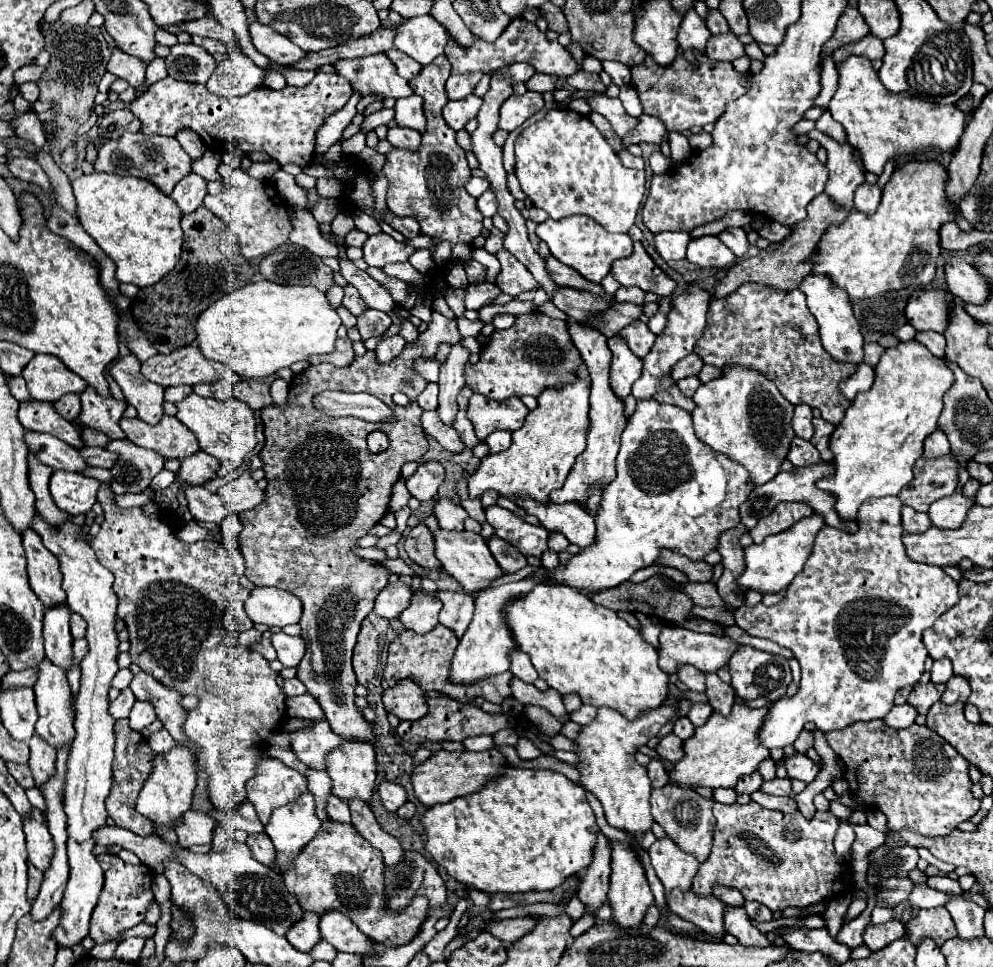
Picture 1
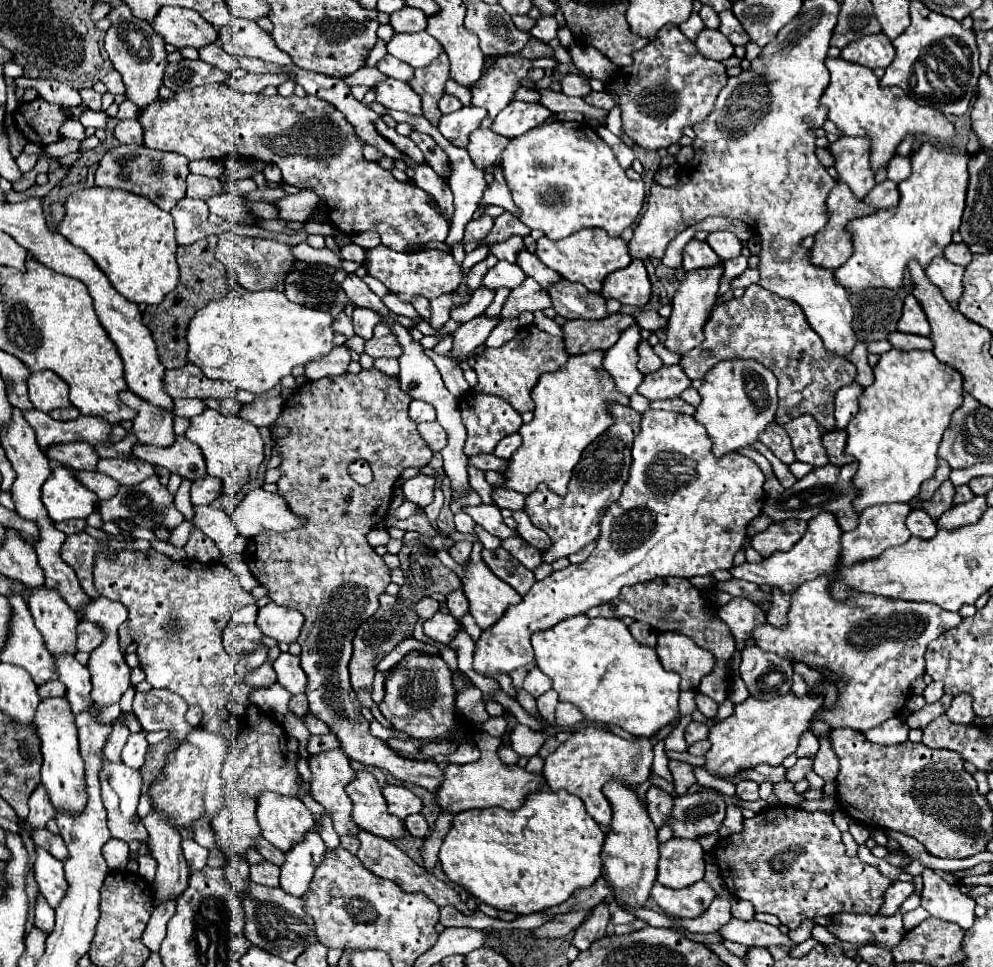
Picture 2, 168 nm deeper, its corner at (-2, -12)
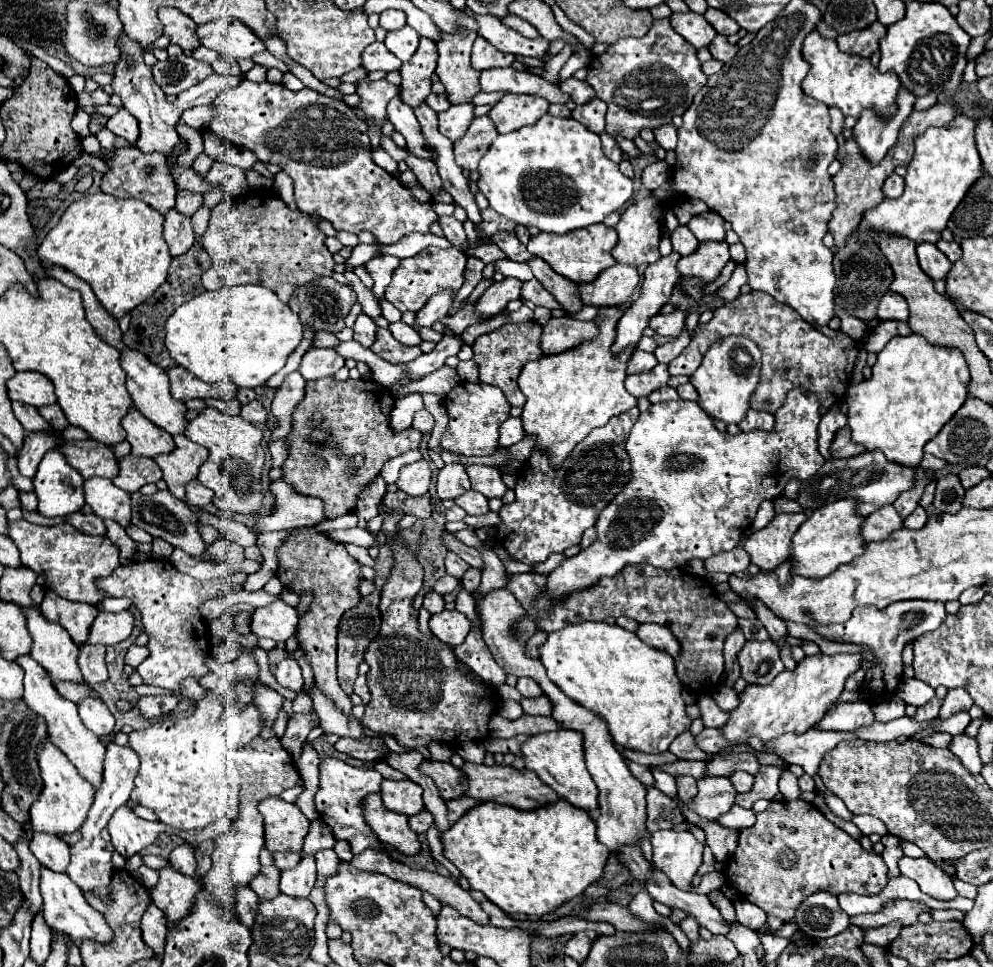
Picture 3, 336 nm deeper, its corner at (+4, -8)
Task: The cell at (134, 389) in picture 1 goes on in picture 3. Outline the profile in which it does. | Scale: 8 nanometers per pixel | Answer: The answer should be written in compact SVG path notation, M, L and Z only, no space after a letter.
M135 406L129 408L121 424L127 432L127 440L131 442L131 454L135 456L155 458L157 454L165 454L175 448L171 434L167 434L157 424L147 420Z

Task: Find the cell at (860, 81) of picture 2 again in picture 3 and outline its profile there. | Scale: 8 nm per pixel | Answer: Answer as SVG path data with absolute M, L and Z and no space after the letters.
M817 30L803 40L803 58L807 58L811 64L811 70L803 80L803 92L807 96L825 102L829 108L835 106L845 116L853 118L859 118L861 110L867 108L871 108L885 122L897 114L897 92L901 88L901 82L895 78L895 74L879 74L879 70L867 58L837 50L835 40L821 38Z

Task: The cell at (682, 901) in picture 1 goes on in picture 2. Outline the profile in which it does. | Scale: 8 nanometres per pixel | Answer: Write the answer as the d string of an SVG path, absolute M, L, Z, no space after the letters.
M655 880L651 888L651 898L663 908L665 914L673 918L697 918L705 912L705 908L709 908L715 892L705 880L687 886L685 890L669 890Z

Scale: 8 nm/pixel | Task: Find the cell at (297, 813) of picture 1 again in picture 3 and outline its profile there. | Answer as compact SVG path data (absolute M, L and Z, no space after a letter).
M301 852L299 866L287 868L281 872L281 892L293 898L303 898L309 896L311 888L315 886L315 856Z

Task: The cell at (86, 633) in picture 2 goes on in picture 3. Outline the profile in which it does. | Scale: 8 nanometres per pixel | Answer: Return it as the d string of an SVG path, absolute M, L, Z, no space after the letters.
M129 610L119 614L97 614L95 622L91 624L87 644L117 644L125 640L133 630L133 616Z

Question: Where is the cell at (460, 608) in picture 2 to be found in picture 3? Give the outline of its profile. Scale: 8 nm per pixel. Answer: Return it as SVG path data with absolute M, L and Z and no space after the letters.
M443 576L443 578L439 578L437 580L437 584L435 584L435 592L439 592L439 594L449 594L449 592L453 592L455 588L459 586L459 580L457 578L453 578L453 576Z

